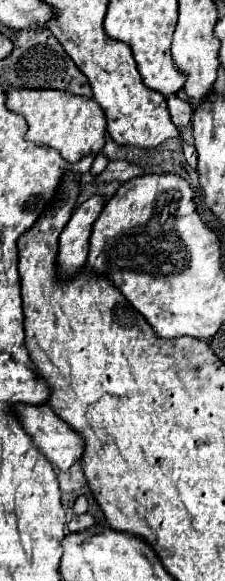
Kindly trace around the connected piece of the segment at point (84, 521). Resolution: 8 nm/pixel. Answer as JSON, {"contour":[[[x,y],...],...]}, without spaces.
{"contour":[[[84,513],[84,515],[74,515],[72,517],[72,521],[68,523],[68,531],[72,531],[72,533],[76,533],[76,531],[86,531],[86,529],[90,529],[92,525],[96,525],[98,521],[92,517],[92,515],[88,515],[88,513]]]}

